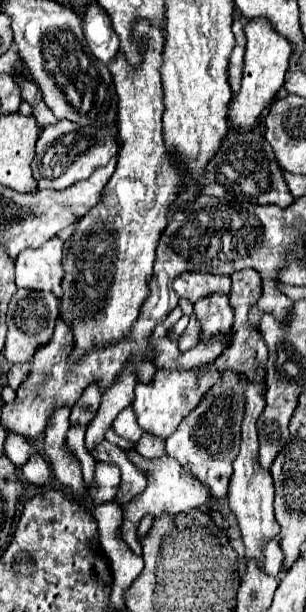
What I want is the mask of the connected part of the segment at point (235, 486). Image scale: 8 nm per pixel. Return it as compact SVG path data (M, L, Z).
M242 376L242 380L246 382L246 412L244 412L244 422L242 422L242 446L240 446L240 454L234 460L234 472L230 478L230 486L228 486L228 496L226 502L230 506L230 510L234 512L238 526L240 526L240 534L242 534L242 542L244 542L244 556L246 560L254 560L258 564L258 568L264 568L264 548L266 544L276 538L280 534L280 526L274 518L274 486L272 486L272 476L270 472L266 472L260 464L258 464L258 436L256 436L256 420L260 416L260 412L264 410L264 398L262 398L262 386L254 384L252 380L246 380Z

